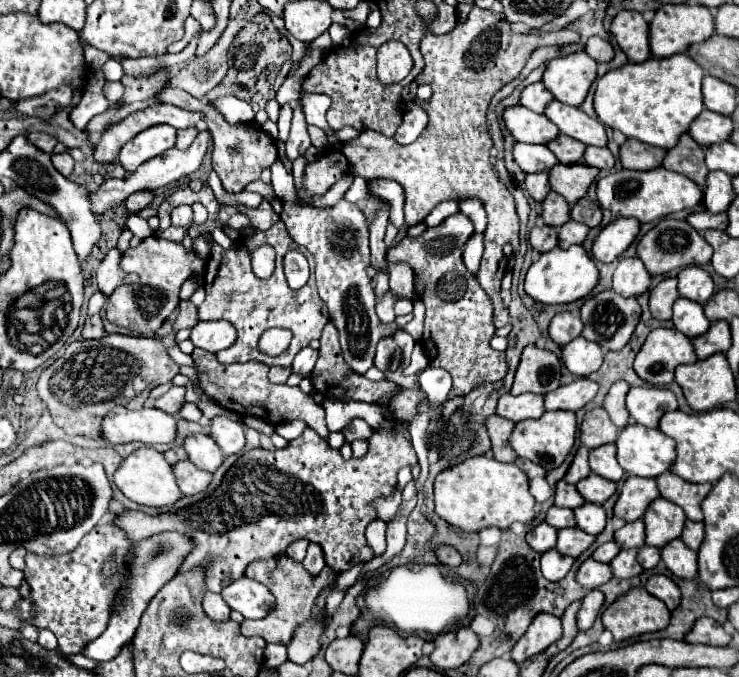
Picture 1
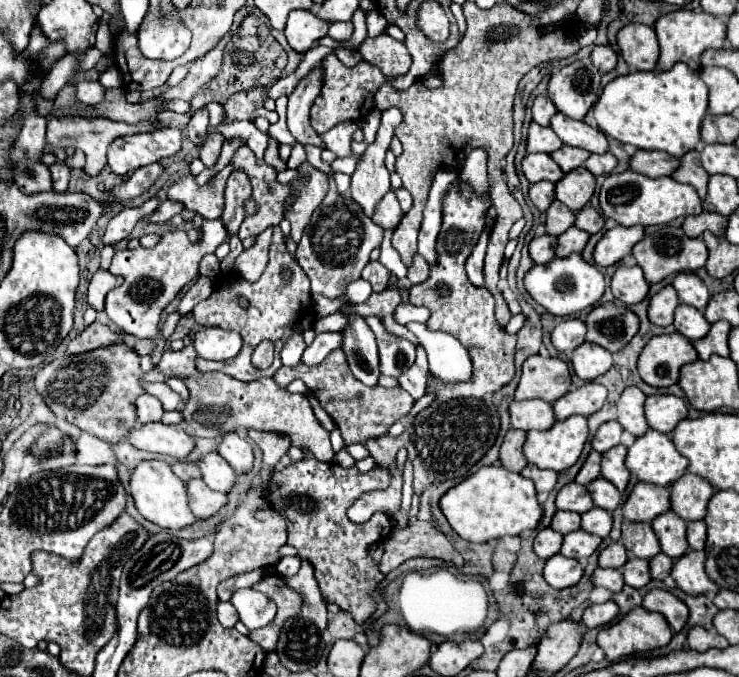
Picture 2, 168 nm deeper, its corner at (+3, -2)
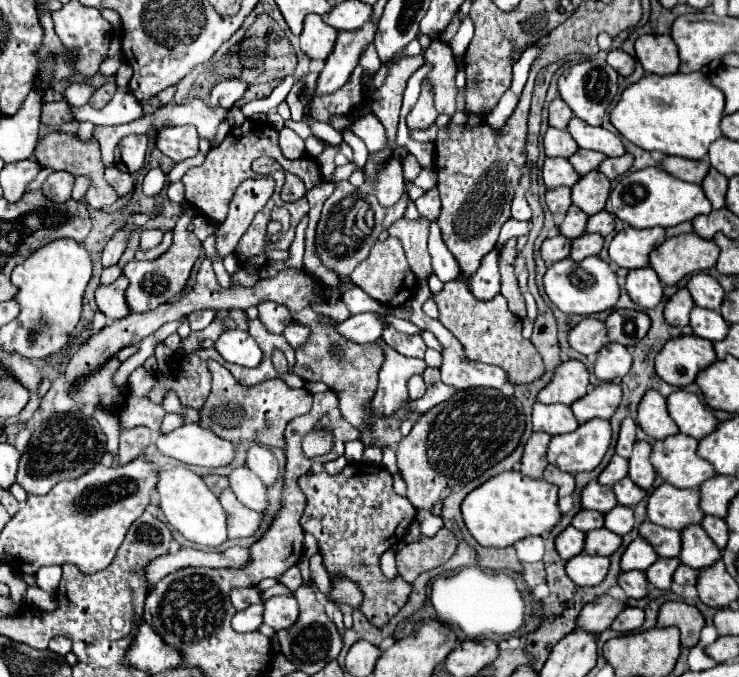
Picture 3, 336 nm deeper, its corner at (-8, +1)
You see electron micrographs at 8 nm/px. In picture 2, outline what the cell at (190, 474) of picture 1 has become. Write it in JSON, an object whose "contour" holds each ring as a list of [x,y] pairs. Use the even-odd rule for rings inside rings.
{"contour":[[[191,478],[185,486],[189,492],[189,508],[197,518],[207,518],[215,514],[227,502],[225,494],[209,490],[209,486],[205,486],[205,482],[199,478]]]}

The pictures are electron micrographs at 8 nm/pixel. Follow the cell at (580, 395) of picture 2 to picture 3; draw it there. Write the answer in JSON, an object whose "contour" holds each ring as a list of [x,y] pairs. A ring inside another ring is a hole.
{"contour":[[[602,383],[594,387],[590,393],[586,393],[584,399],[572,403],[572,411],[578,423],[586,423],[596,417],[610,419],[618,409],[620,399],[622,399],[622,391],[616,383]]]}

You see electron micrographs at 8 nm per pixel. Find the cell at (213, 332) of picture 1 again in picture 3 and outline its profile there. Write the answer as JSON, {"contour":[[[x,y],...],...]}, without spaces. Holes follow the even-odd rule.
{"contour":[[[230,329],[222,333],[214,347],[226,361],[242,367],[256,367],[262,361],[262,351],[256,345],[256,341],[240,329]]]}

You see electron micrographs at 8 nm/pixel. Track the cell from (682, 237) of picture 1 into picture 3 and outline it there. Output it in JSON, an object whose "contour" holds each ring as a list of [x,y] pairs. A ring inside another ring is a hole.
{"contour":[[[686,233],[670,237],[654,249],[650,253],[650,267],[664,285],[676,285],[686,275],[714,267],[718,255],[720,247],[714,241],[702,239],[696,233]]]}

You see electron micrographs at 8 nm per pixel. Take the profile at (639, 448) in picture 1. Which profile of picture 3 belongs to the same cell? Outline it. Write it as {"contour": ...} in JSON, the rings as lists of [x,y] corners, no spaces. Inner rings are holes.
{"contour":[[[672,435],[654,445],[652,465],[656,473],[670,485],[678,489],[700,487],[706,479],[716,475],[714,467],[698,457],[698,439],[690,439],[688,435]]]}

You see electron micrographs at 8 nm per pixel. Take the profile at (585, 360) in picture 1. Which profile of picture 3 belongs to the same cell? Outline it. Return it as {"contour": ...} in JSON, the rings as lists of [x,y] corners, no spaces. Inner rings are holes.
{"contour":[[[610,343],[598,353],[598,359],[594,365],[594,375],[600,381],[614,381],[614,379],[622,377],[624,373],[628,373],[630,367],[632,367],[632,355],[630,355],[628,347],[620,345],[620,343]]]}

